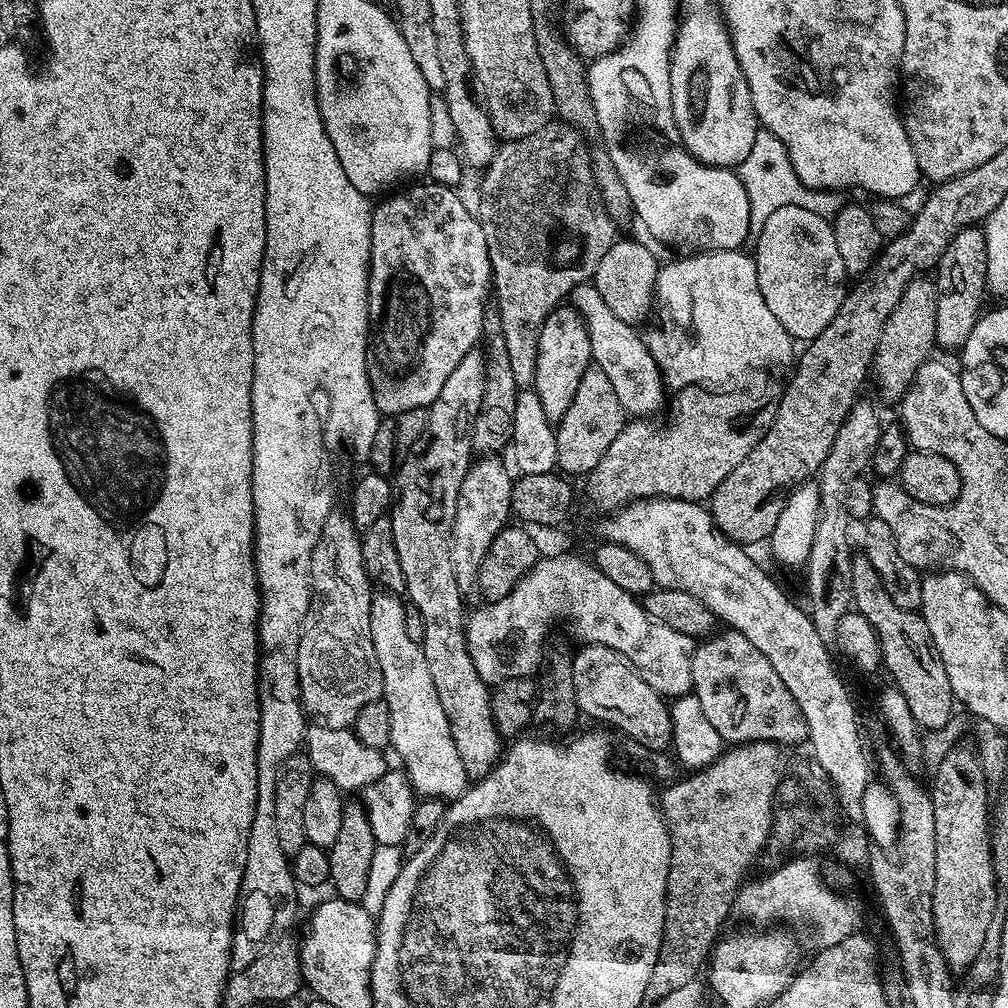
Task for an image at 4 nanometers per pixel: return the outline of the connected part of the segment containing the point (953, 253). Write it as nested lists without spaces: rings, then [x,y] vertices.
[[[983,227],[963,228],[961,232],[954,234],[950,246],[946,246],[936,264],[934,283],[936,285],[935,347],[959,350],[964,347],[966,338],[970,338],[970,330],[974,330],[974,326],[980,321],[982,309],[985,307],[983,304],[988,286],[988,255]]]

